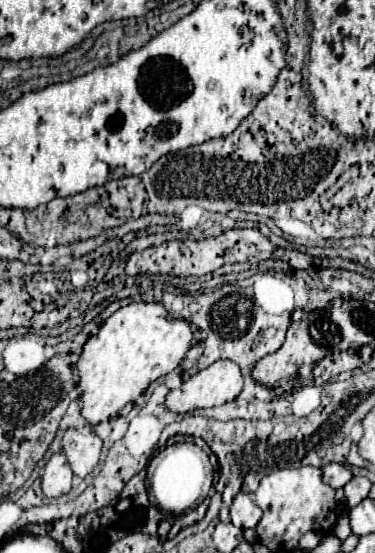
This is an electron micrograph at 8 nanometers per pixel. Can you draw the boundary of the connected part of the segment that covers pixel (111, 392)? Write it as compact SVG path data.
M133 302L113 312L101 324L99 332L85 342L77 362L81 416L95 426L119 414L119 410L143 394L153 380L175 370L191 348L191 342L193 332L189 324L171 318L161 304Z

